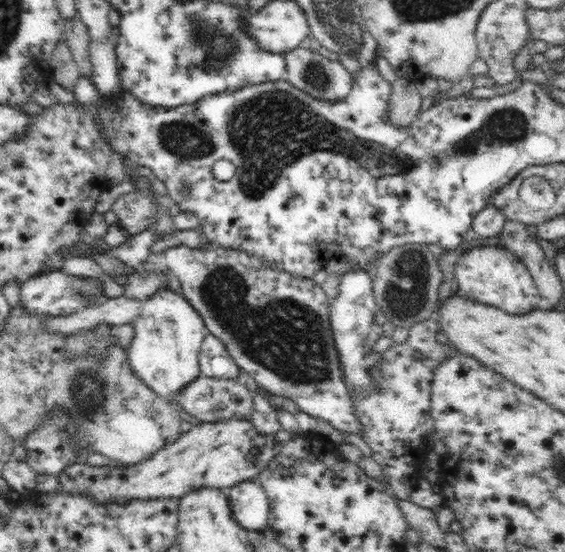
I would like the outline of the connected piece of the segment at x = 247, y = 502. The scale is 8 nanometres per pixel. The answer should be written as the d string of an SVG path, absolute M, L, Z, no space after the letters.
M250 480L250 488L244 484L235 484L226 490L232 516L237 523L254 536L266 531L270 518L270 501L266 491Z

